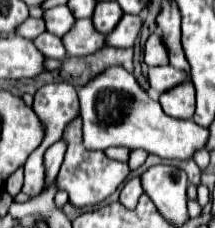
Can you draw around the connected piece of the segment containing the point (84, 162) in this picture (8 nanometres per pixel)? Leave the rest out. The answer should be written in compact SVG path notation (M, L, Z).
M77 116L75 120L67 124L63 132L63 140L67 142L67 154L65 154L61 172L57 176L57 190L65 190L69 194L69 202L79 208L101 204L105 198L109 198L119 188L119 184L125 182L125 178L131 172L125 162L109 158L103 150L87 150L83 144L81 126L83 126L83 120L81 116Z

